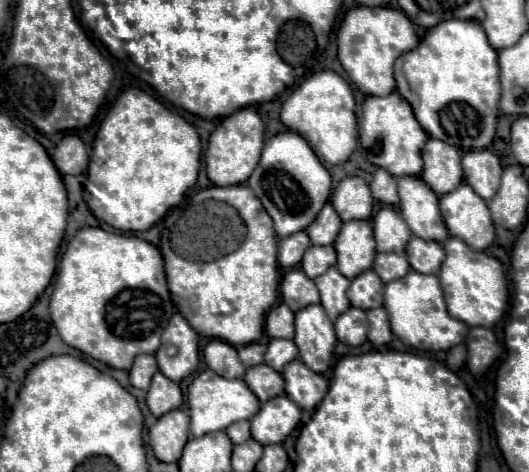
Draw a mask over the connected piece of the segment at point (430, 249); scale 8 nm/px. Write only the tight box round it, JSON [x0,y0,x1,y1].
[407,236,445,274]

